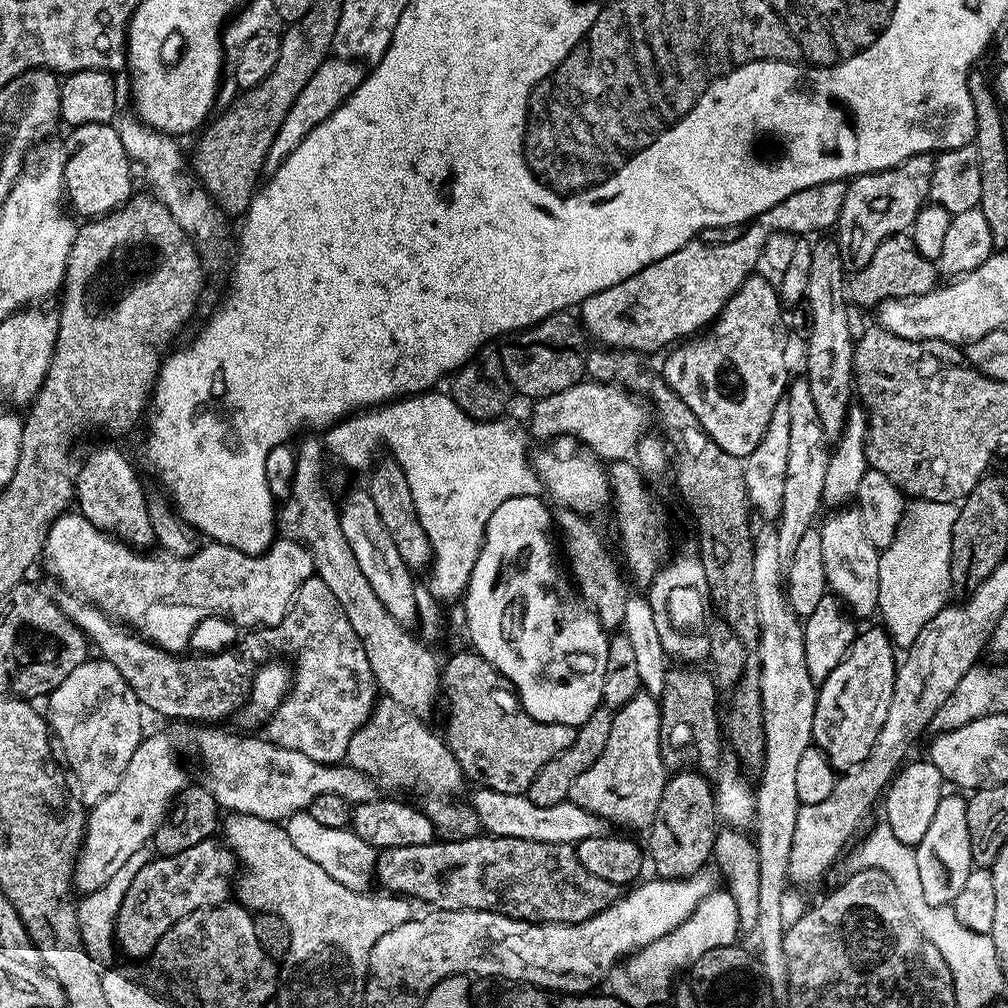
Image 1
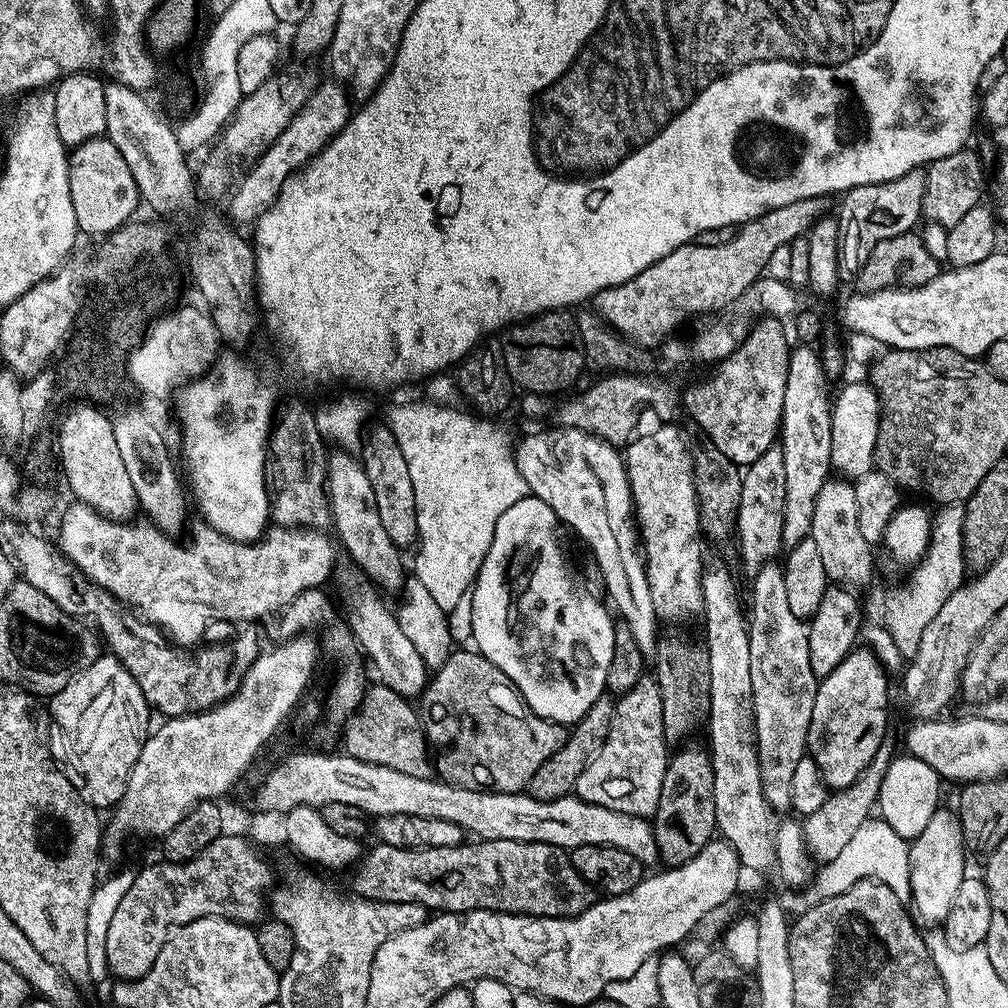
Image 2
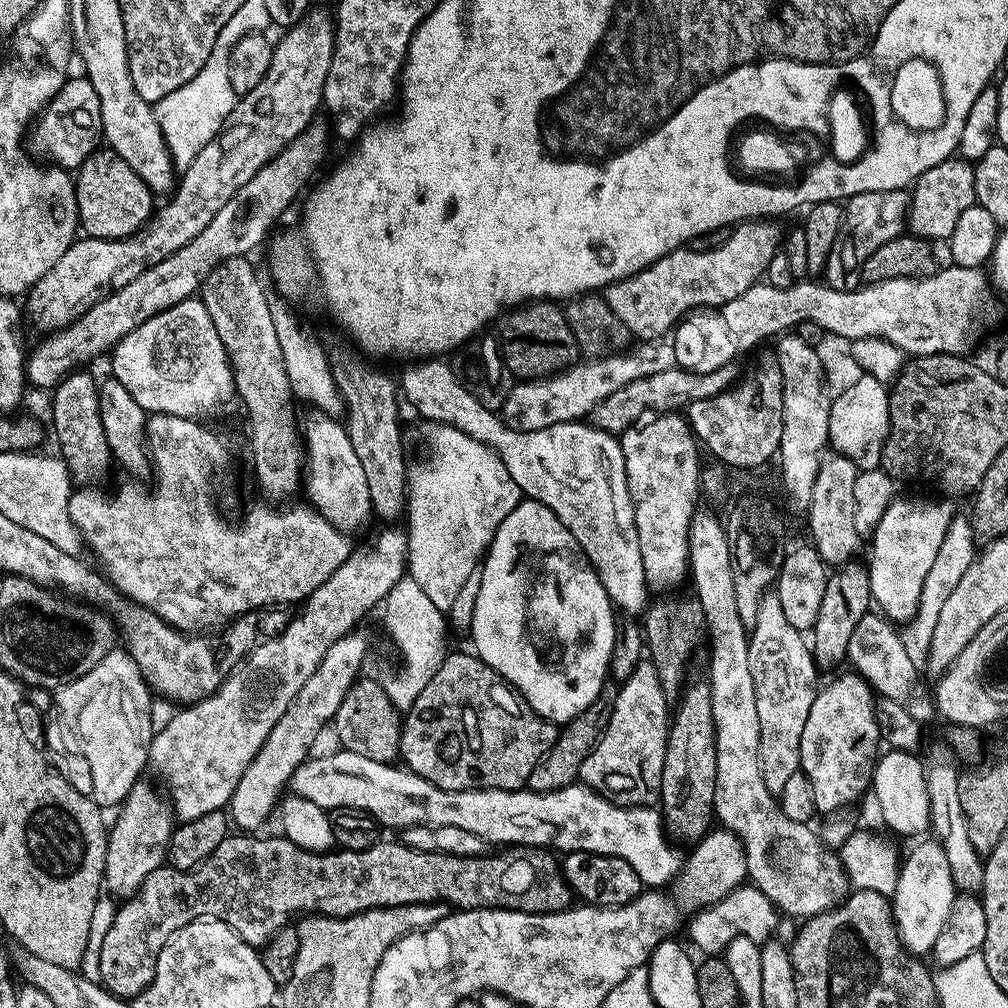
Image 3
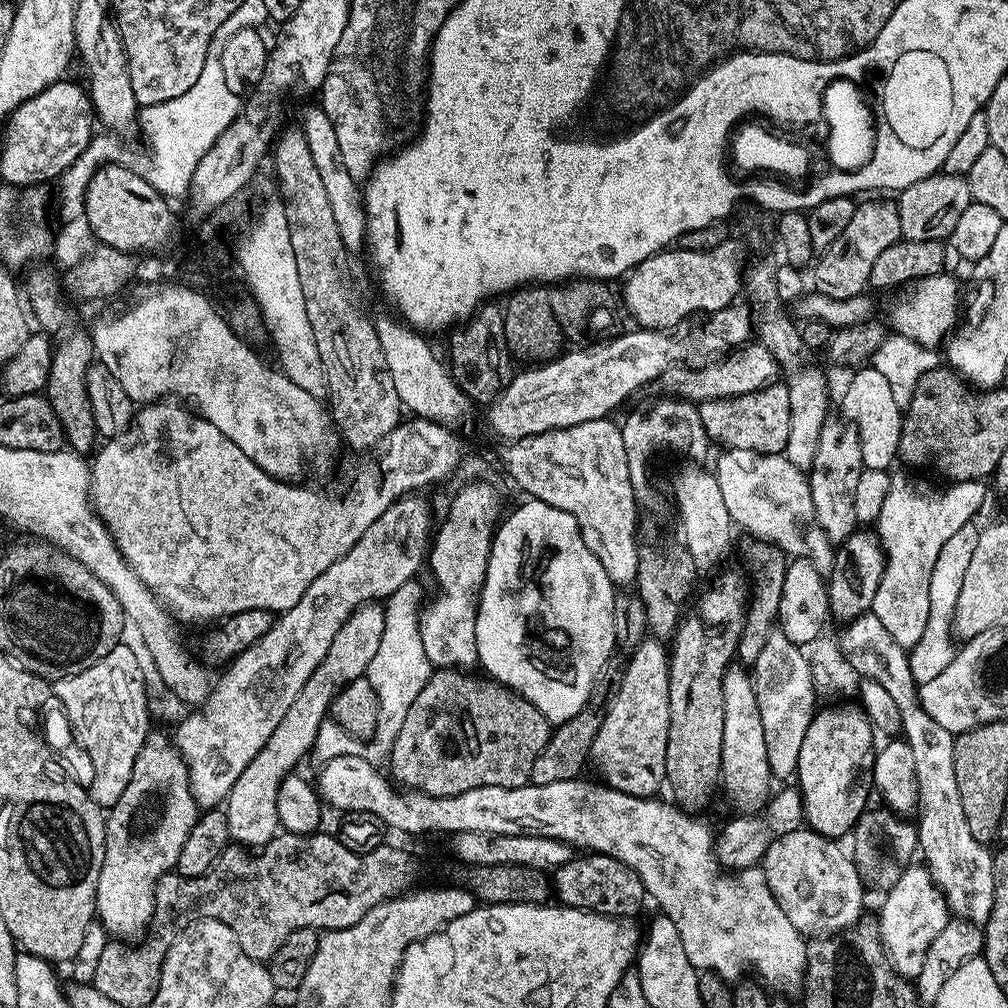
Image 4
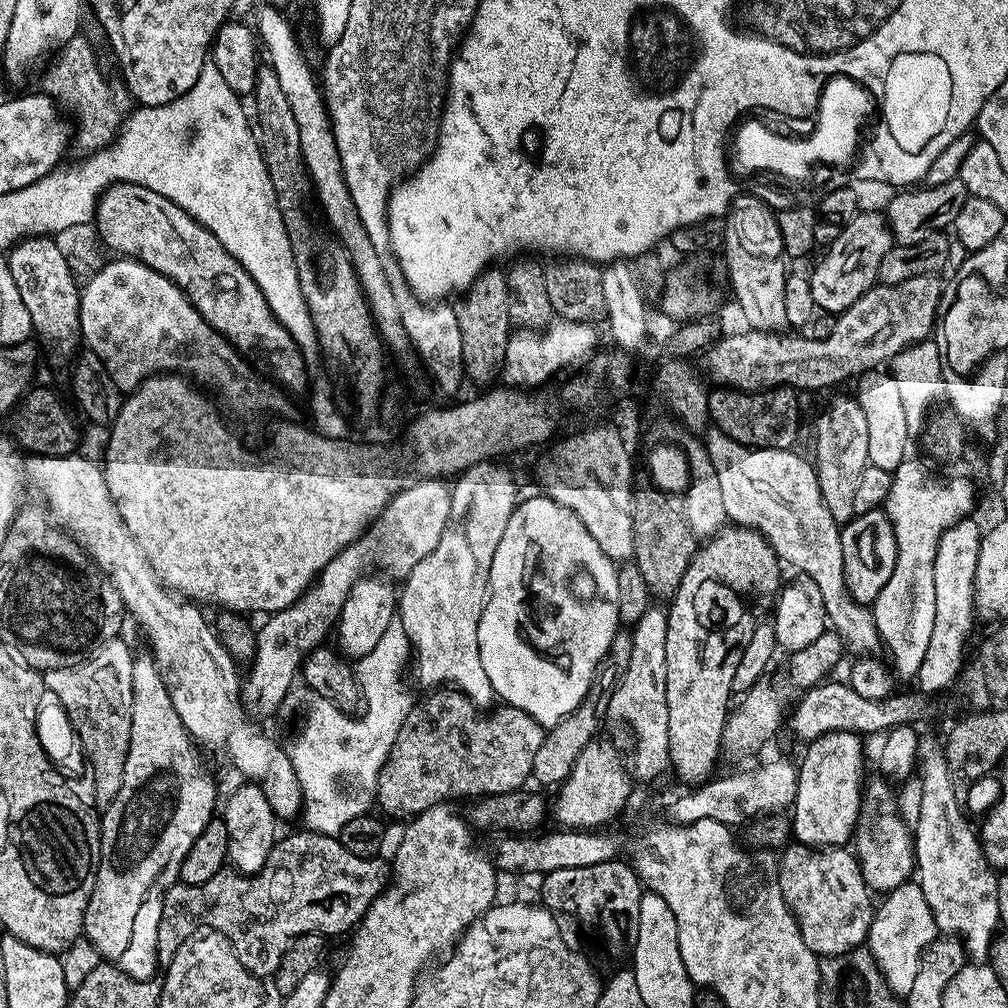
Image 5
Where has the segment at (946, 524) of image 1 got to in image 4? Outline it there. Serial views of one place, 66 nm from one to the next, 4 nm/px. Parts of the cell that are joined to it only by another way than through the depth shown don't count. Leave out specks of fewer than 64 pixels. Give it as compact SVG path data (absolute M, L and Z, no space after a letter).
M972 522L966 524L946 540L938 555L930 579L929 618L926 621L926 628L922 633L922 638L919 638L917 644L908 652L910 674L914 674L917 685L938 678L938 674L942 674L942 670L946 670L946 666L950 666L950 662L956 656L957 645L952 644L952 640L954 641L952 631L954 606L958 606L958 593L962 591L962 576L966 574L970 566L970 557L974 555L974 550L978 547L979 537L980 528Z

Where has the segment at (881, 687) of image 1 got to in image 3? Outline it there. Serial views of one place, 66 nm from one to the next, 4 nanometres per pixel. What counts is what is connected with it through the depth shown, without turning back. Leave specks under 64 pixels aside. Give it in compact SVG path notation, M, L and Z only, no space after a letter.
M851 674L852 676L840 676L833 684L828 684L817 691L814 698L814 706L810 706L810 714L806 717L806 726L802 729L802 750L800 751L800 771L810 782L810 786L814 790L814 806L817 813L832 812L828 814L836 814L839 808L848 808L860 795L869 791L872 782L872 771L878 759L878 753L882 748L882 737L879 734L878 722L876 721L876 704L877 697L874 695L871 685L867 683L859 674Z

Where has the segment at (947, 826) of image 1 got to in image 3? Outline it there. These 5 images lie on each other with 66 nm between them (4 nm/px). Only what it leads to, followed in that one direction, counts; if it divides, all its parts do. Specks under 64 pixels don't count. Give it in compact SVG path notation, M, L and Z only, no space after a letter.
M927 839L928 840L922 841L921 844L918 845L908 857L906 855L903 857L902 863L900 865L898 886L896 887L896 892L894 895L890 897L890 903L892 905L892 919L896 922L896 932L900 935L900 942L904 945L905 949L911 953L911 955L917 958L927 957L929 953L931 953L932 947L938 942L938 934L942 934L942 926L946 926L946 918L950 918L950 906L954 906L954 902L956 901L956 897L958 895L956 883L950 874L950 862L946 862L946 854L942 850L942 846L935 839Z

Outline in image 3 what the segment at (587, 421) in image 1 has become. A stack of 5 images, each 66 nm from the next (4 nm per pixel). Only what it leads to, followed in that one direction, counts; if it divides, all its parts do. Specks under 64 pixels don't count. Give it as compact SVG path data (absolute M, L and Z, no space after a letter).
M731 363L725 368L714 370L713 373L691 373L690 370L665 366L654 374L646 378L638 378L627 384L622 390L610 394L610 398L603 400L590 413L591 423L604 431L619 434L627 428L639 425L649 414L687 409L688 405L702 398L717 396L718 393L724 392L737 383L736 367L735 363Z

